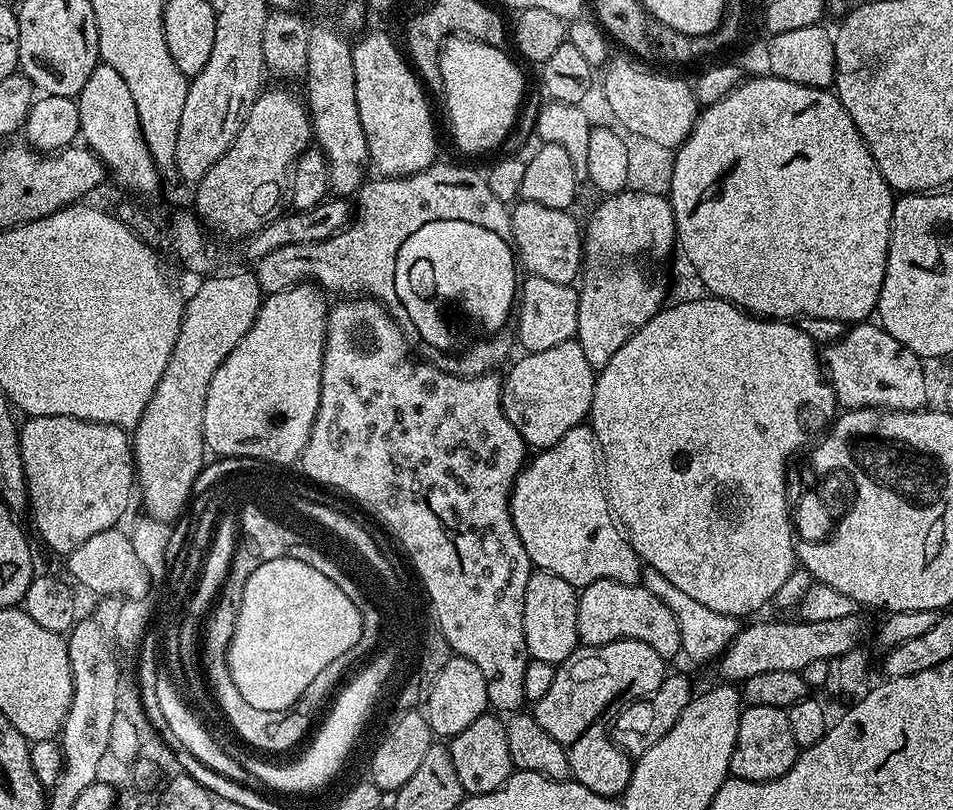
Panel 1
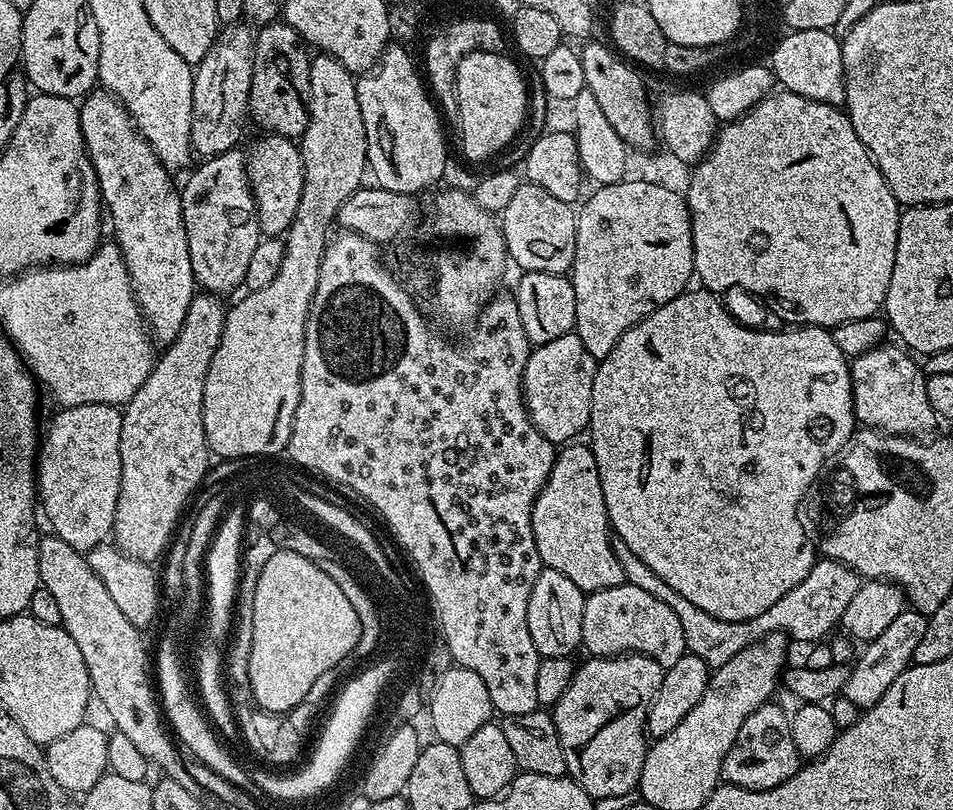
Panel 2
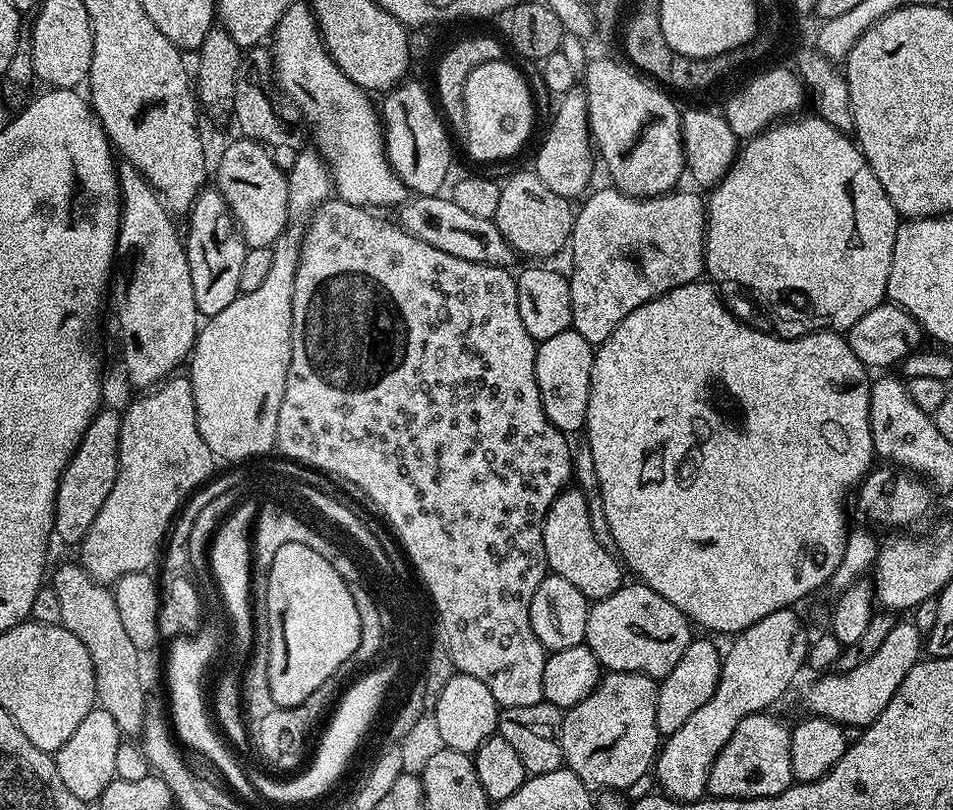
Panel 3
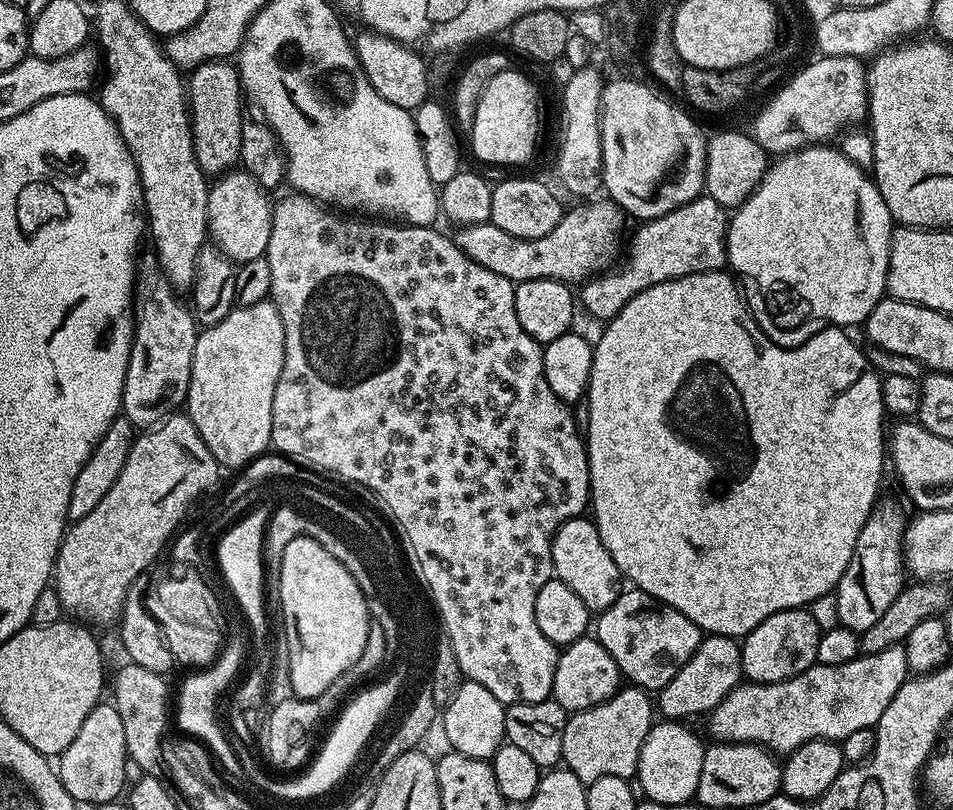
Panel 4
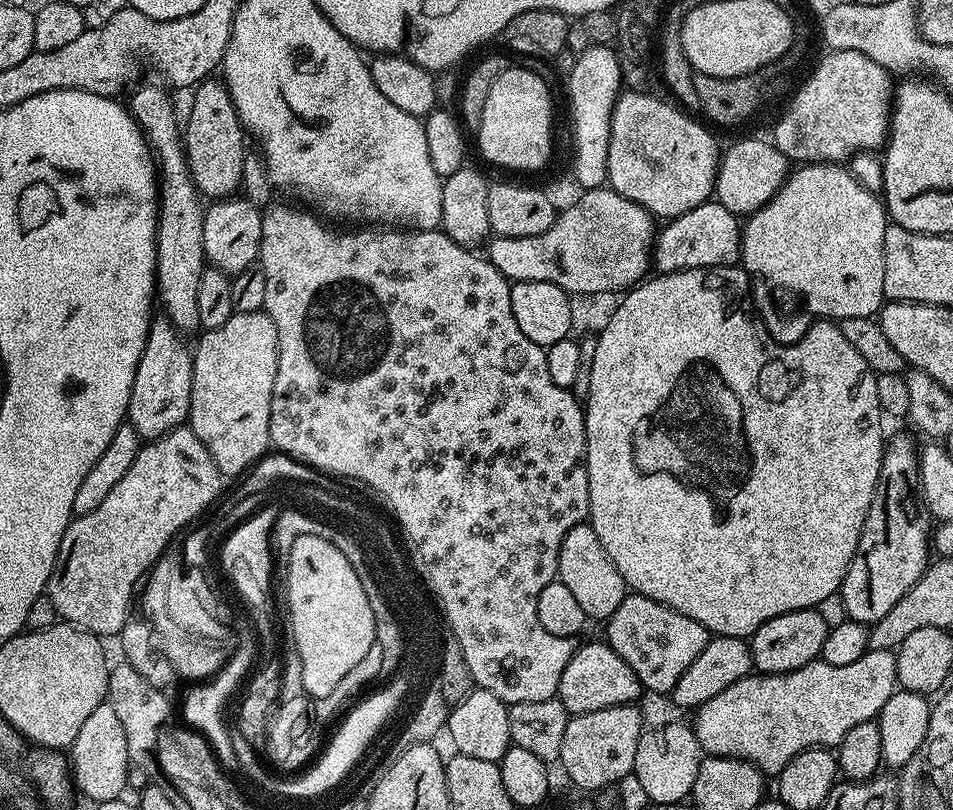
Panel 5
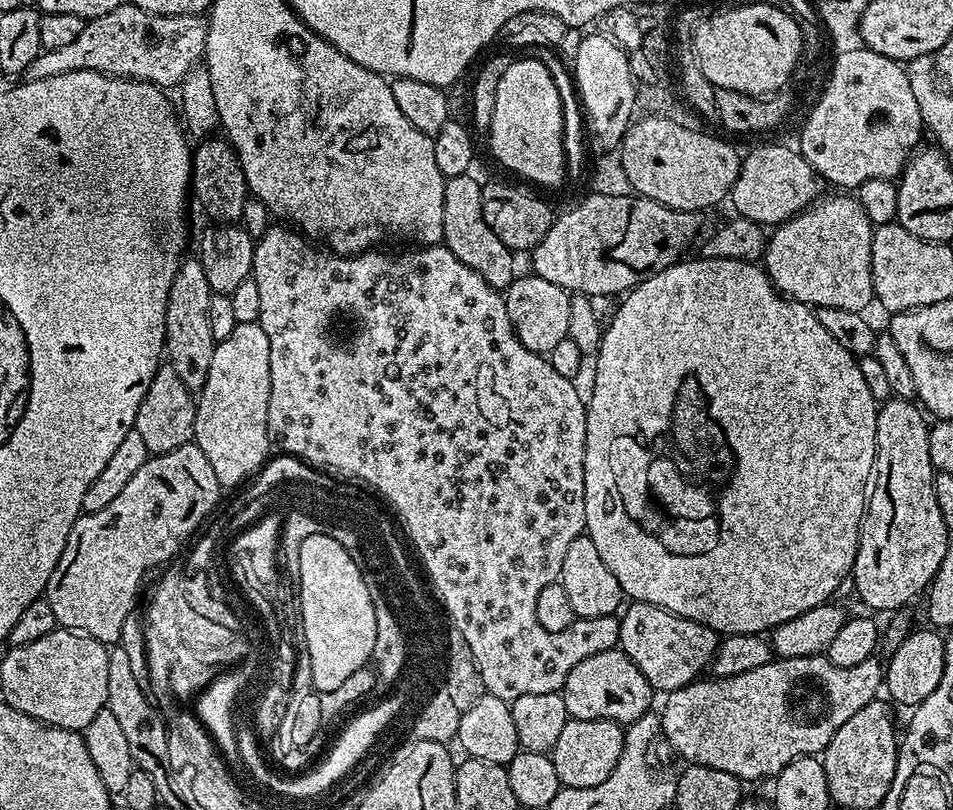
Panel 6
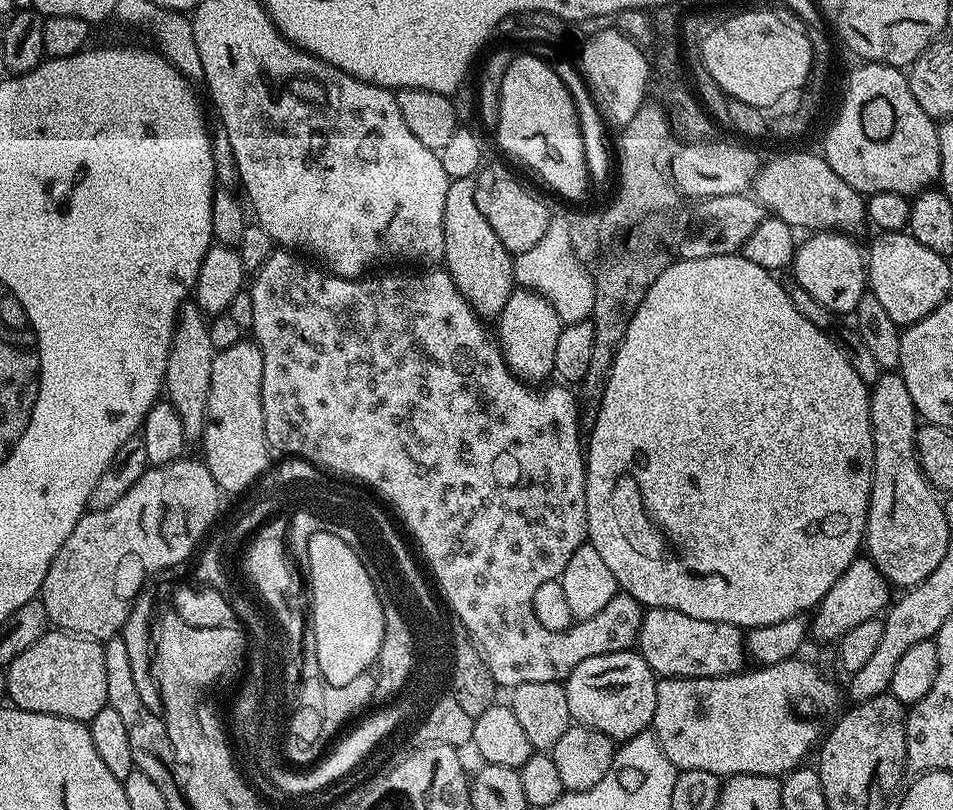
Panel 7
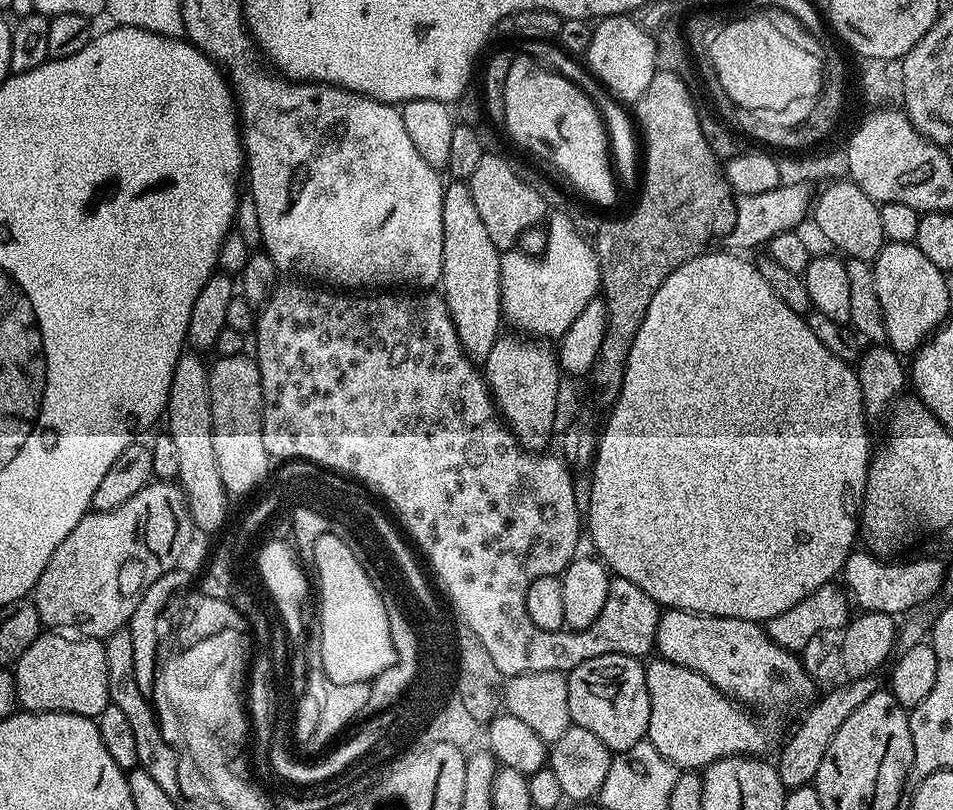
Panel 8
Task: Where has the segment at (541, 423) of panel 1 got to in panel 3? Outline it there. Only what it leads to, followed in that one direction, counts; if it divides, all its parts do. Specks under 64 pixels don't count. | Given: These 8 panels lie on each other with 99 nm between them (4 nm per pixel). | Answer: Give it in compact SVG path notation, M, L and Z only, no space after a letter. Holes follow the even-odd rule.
M571 330L554 334L536 345L536 381L546 410L546 418L555 428L565 434L573 434L588 423L588 403L590 402L590 374L594 345L586 342L582 334Z

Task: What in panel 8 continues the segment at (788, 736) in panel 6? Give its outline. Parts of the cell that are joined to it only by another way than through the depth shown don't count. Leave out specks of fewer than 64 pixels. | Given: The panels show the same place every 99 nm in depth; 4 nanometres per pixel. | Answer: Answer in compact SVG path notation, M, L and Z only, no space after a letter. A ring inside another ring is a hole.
M663 658L655 659L649 659L644 669L646 690L650 694L650 722L646 739L656 747L658 754L662 754L680 770L703 770L727 756L765 755L764 751L767 750L772 736L766 725L759 724L748 713L751 711L747 707L741 706L722 690L718 690L718 686L702 678L702 674Z

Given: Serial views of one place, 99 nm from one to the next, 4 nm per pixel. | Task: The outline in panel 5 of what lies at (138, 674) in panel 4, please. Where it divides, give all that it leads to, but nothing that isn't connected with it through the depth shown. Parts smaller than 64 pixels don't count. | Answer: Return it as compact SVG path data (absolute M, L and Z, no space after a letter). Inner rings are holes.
M127 662L113 663L108 670L107 703L114 706L118 718L122 722L122 730L126 733L126 750L128 759L133 765L146 770L152 778L160 772L160 761L156 754L156 744L160 741L162 729L169 723L168 700L161 689L150 686L134 666Z

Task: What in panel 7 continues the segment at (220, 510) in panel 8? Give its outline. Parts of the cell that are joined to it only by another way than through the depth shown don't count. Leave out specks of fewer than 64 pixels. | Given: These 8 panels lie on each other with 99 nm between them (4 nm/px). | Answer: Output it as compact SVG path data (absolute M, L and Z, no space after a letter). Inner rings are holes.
M185 303L176 320L176 329L170 342L170 354L166 362L164 388L167 403L178 410L178 418L182 420L182 430L189 441L196 442L203 437L206 422L206 406L210 394L210 370L214 366L217 352L210 346L210 330L208 320L195 303Z

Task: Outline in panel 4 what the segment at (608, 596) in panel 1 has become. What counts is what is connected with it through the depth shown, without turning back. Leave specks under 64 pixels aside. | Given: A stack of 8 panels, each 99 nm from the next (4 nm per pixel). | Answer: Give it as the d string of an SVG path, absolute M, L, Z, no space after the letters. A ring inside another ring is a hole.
M624 590L614 606L595 617L594 638L606 646L606 654L614 658L621 677L629 685L659 690L678 674L678 670L682 670L682 666L686 666L686 662L690 662L694 650L698 650L702 633L697 624L690 622L686 614L678 614L674 606L666 606L661 600L639 590Z

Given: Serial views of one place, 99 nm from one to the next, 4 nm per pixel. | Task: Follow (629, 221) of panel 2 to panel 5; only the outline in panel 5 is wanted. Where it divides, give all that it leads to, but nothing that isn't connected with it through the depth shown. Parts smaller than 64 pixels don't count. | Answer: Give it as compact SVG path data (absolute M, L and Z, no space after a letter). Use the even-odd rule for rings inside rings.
M708 199L702 206L694 206L681 216L673 216L667 221L668 224L659 229L652 249L652 264L657 273L681 272L682 270L694 270L695 268L726 268L741 263L740 237L742 224L736 213L726 210L726 206L717 204L715 199Z

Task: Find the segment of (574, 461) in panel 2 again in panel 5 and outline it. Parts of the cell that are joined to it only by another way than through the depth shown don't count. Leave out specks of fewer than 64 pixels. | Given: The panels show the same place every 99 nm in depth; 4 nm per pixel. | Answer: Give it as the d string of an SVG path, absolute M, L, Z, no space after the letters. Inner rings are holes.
M585 522L574 526L562 538L558 554L557 577L574 594L578 606L582 606L585 617L589 621L607 622L622 606L626 595L626 585L622 574L618 574L618 566L610 562L610 554L602 550L602 542L598 542L598 534L594 534L591 523Z

